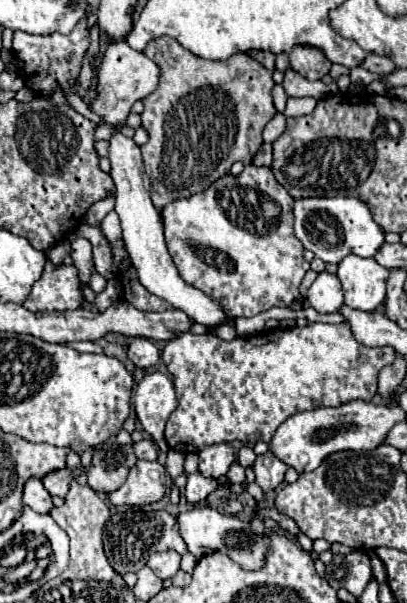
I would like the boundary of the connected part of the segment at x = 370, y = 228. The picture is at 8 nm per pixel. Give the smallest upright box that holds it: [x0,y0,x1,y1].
[295,197,385,263]

